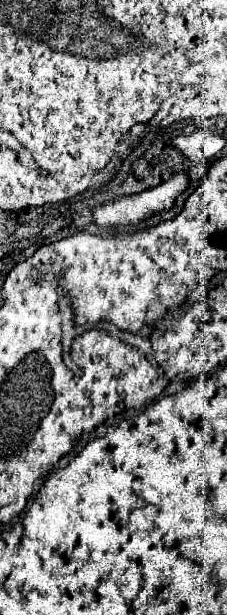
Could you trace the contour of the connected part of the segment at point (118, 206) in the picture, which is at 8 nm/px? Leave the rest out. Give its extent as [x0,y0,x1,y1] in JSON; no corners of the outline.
[93,173,187,227]

